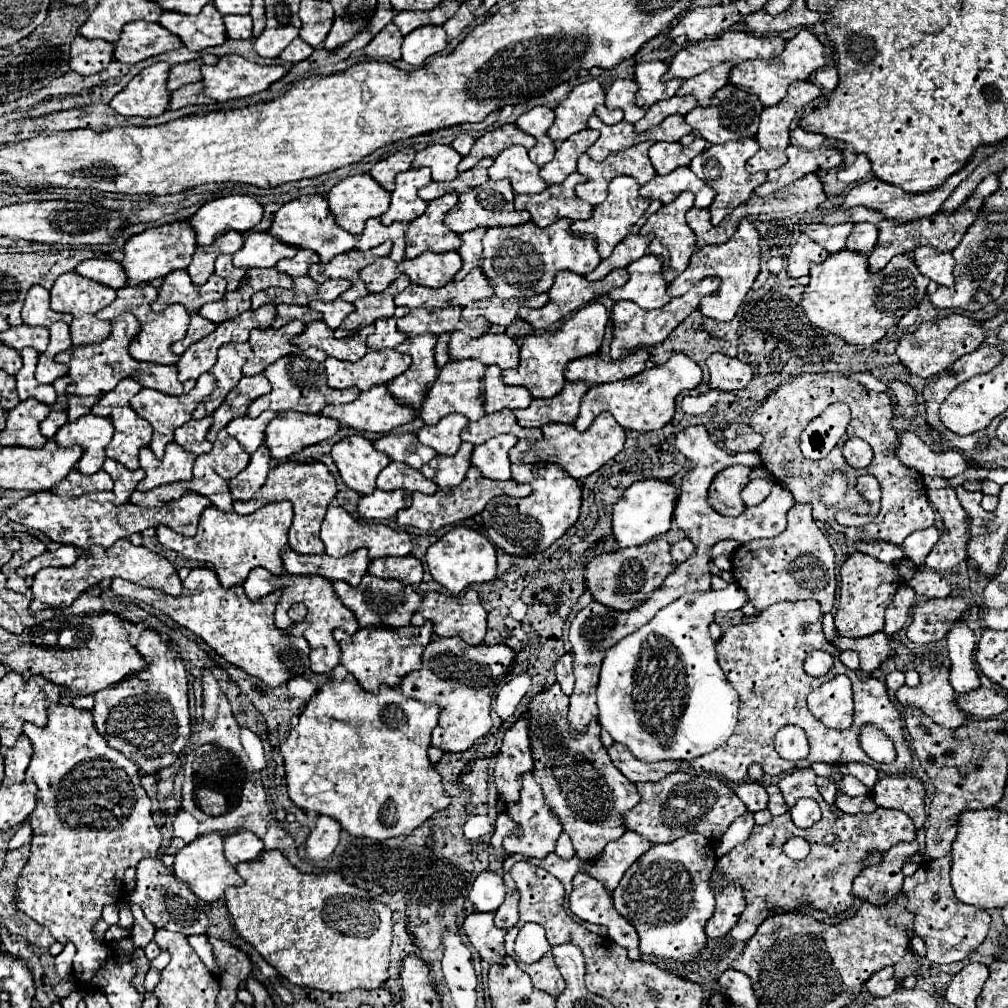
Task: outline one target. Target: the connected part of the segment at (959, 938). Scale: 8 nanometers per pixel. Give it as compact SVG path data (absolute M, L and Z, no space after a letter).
M950 857L926 861L920 869L904 879L902 893L908 899L906 909L914 913L914 931L924 939L928 947L928 959L932 963L956 963L970 957L986 939L990 915L984 909L966 905L956 899L950 885Z

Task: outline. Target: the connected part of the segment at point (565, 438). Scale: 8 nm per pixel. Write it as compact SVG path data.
M602 413L600 417L596 417L592 427L584 433L572 425L558 425L558 423L550 423L542 427L542 433L544 437L540 441L520 439L510 449L510 461L512 463L556 463L570 477L578 481L586 479L594 471L598 471L604 463L608 463L614 455L618 455L624 449L624 441L626 441L624 429L618 427L616 419L610 413Z

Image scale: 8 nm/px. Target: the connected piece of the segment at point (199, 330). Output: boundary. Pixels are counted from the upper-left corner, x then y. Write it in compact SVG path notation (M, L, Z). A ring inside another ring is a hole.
M190 313L190 317L192 317L192 321L190 321L186 337L182 341L178 341L178 343L172 345L172 351L176 355L182 355L190 345L194 345L196 341L200 341L206 335L210 335L216 329L216 323L210 323L208 319L202 319L198 313Z

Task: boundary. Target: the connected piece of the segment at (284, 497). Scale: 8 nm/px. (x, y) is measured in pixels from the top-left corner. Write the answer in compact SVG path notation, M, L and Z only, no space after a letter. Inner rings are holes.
M284 461L278 463L270 473L266 483L256 491L256 495L248 501L236 501L234 511L240 515L254 513L256 509L276 503L276 501L292 501L294 505L294 521L288 532L288 546L298 553L324 553L324 543L320 541L320 523L326 515L326 509L330 501L336 495L336 481L330 475L328 467L320 461L314 463L296 463L296 461Z

